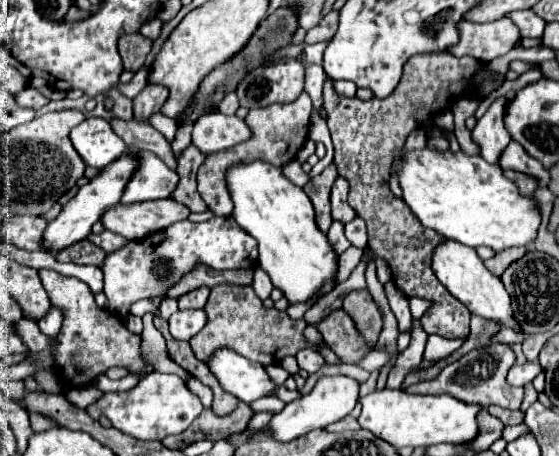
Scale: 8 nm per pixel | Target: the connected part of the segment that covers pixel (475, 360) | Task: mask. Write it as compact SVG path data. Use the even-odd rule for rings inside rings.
M493 342L489 346L475 348L475 350L467 352L463 358L449 364L437 378L413 384L413 386L405 388L405 392L411 392L411 394L449 394L449 396L463 400L467 404L473 404L473 402L479 402L483 406L497 404L497 406L503 406L509 410L519 410L521 400L523 400L523 388L509 386L505 380L509 368L513 364L515 364L515 352L505 344Z

